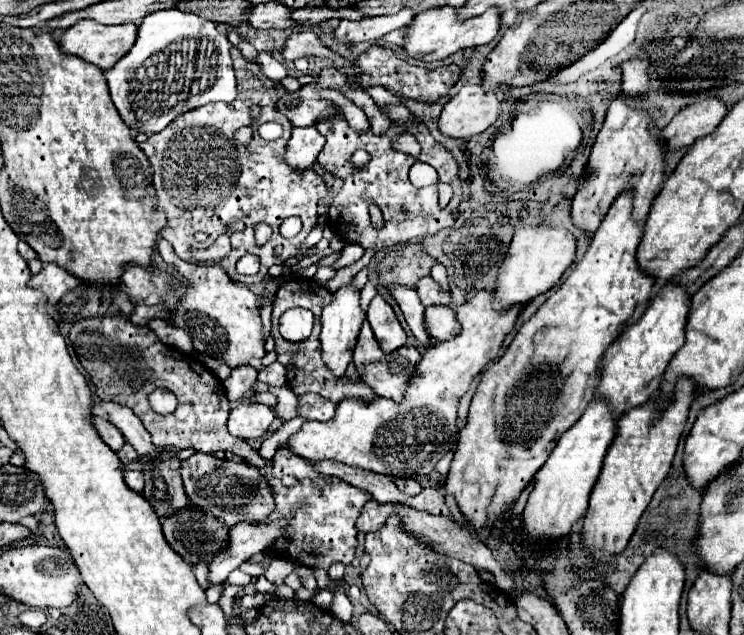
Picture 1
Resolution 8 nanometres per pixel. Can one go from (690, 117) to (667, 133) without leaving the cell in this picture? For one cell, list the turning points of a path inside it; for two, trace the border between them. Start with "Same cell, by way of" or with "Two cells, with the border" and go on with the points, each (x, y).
Same cell, by way of (680, 124)

